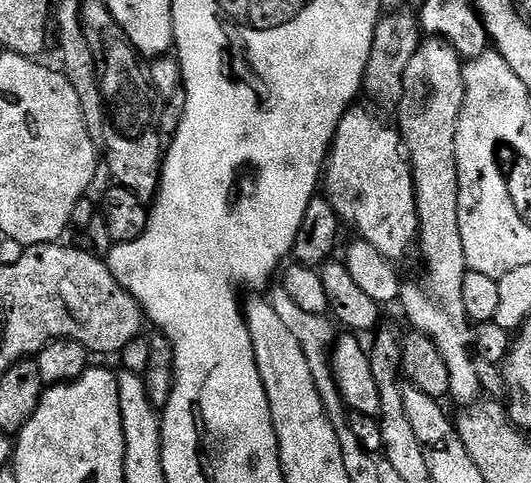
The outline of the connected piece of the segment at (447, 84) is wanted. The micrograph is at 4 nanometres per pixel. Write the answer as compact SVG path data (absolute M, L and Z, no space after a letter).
M426 39L412 55L407 70L403 75L403 95L398 100L396 128L402 134L410 169L414 172L414 190L418 204L418 239L417 248L422 248L422 261L426 264L426 285L430 293L425 293L418 285L410 285L401 290L400 306L406 312L417 332L428 335L436 347L440 347L440 355L444 355L444 363L448 367L448 383L450 397L465 407L471 401L479 400L482 388L476 375L475 354L472 352L472 322L464 309L463 284L467 273L464 259L464 239L460 239L460 215L458 214L458 168L456 167L456 127L460 119L463 103L464 79L462 78L463 62L453 46L441 39Z

